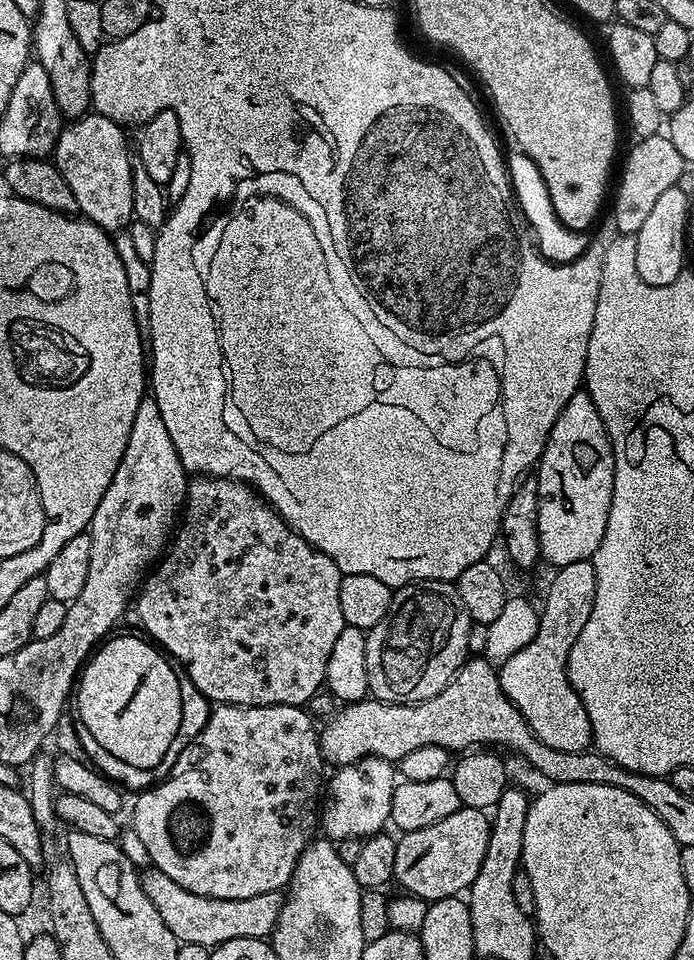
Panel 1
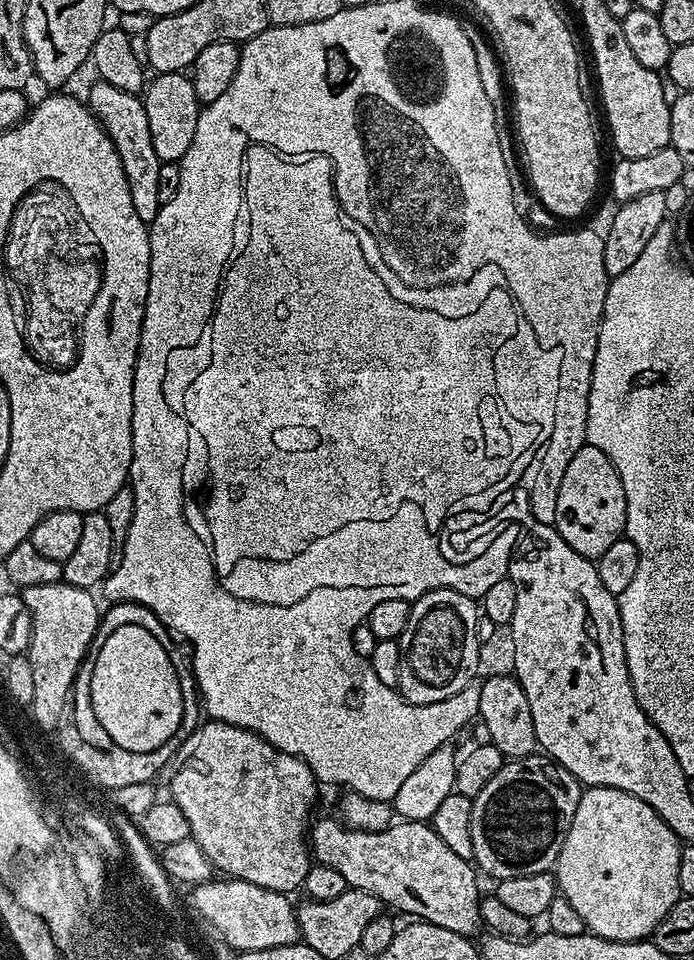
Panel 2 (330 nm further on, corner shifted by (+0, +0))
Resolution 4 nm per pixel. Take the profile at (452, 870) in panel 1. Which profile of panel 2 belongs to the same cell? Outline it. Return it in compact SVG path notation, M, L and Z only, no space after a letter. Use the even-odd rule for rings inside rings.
M533 754L508 760L502 770L490 778L489 784L482 789L482 794L475 796L472 801L470 834L474 838L472 860L475 867L483 875L485 872L486 875L493 876L493 881L496 882L549 871L566 842L570 822L574 822L574 813L578 810L581 791L580 781L547 755Z

